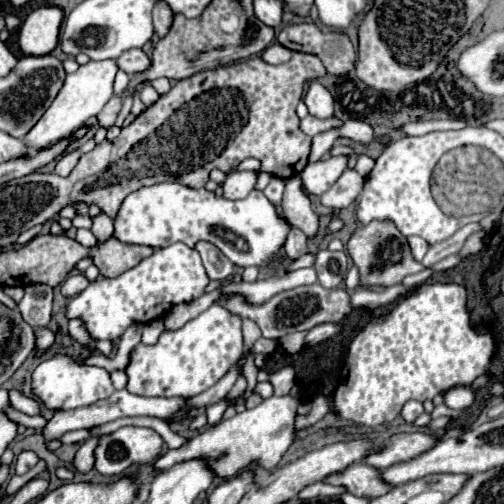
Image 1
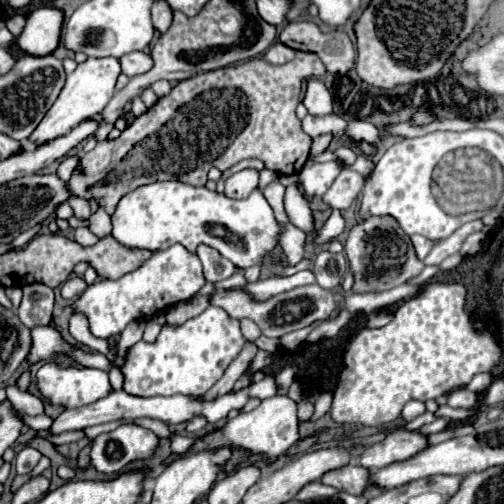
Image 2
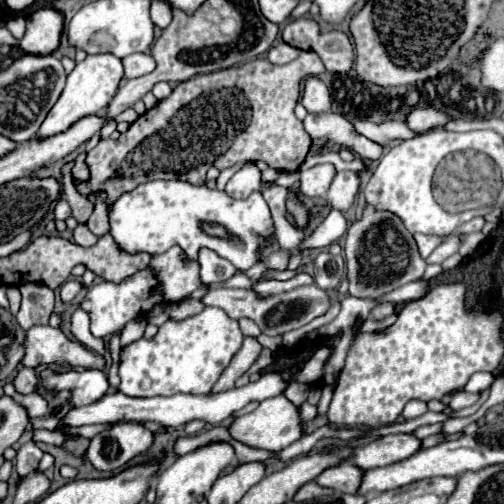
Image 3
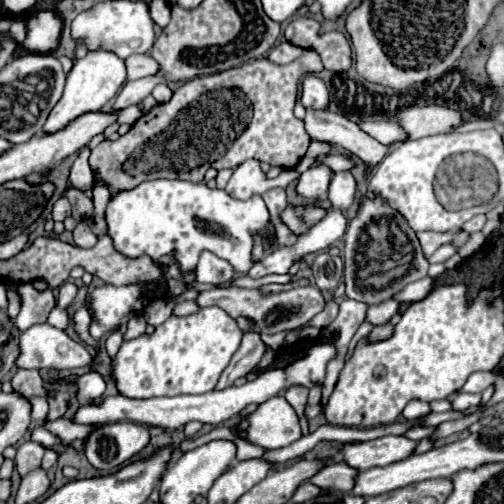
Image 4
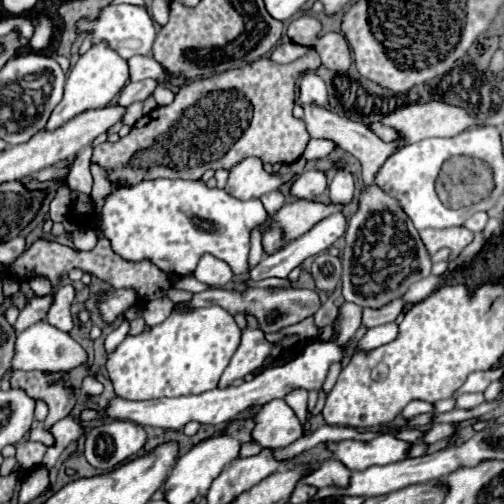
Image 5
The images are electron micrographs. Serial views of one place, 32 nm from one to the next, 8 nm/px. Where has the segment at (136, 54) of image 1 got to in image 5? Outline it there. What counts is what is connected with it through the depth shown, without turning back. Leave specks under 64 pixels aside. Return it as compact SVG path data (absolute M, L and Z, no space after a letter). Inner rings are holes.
M132 56L128 58L128 68L130 68L130 80L144 80L144 78L158 78L164 82L172 82L174 86L182 86L186 80L184 78L174 78L170 76L152 56Z

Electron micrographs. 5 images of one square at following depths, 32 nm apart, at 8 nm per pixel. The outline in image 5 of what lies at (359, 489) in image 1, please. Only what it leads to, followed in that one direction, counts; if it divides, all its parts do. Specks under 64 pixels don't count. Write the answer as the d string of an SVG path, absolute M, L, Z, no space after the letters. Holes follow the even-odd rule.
M324 460L314 464L314 472L300 482L316 486L316 488L326 488L326 486L338 486L338 488L348 488L348 480L352 476L352 470L348 470L344 464L338 460Z

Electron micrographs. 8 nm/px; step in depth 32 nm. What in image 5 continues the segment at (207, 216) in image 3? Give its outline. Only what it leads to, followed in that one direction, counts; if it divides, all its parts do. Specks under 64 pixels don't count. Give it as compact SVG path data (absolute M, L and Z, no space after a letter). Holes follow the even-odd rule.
M144 180L144 182L140 182L138 186L130 186L130 188L118 186L116 190L112 190L112 194L106 198L106 204L104 204L102 214L100 214L98 220L100 220L102 236L106 236L106 238L112 242L112 250L114 250L116 254L120 254L124 260L132 260L132 262L136 262L136 260L148 258L148 260L152 260L152 262L154 262L160 270L164 270L164 272L176 272L176 274L180 274L180 276L186 276L186 274L192 274L192 272L194 272L194 268L196 268L200 256L202 256L204 252L210 252L210 254L214 254L216 258L228 262L230 268L234 270L234 274L248 274L250 232L252 232L254 228L262 228L262 226L268 222L268 212L264 210L260 198L252 198L252 200L242 202L242 200L236 200L234 196L230 196L228 192L220 190L220 188L208 188L202 180Z

